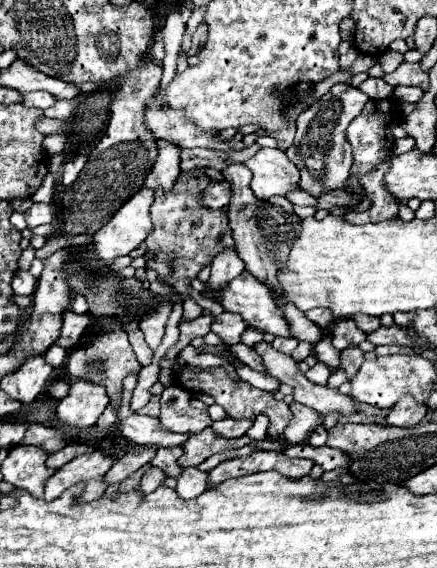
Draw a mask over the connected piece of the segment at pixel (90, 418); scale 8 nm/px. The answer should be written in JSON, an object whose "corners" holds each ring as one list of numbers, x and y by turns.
{"corners":[[77,380,71,384,69,394,59,402,57,418,61,424,85,430,97,422,107,404,109,400,105,388,99,388,99,384,83,384,83,380]]}

